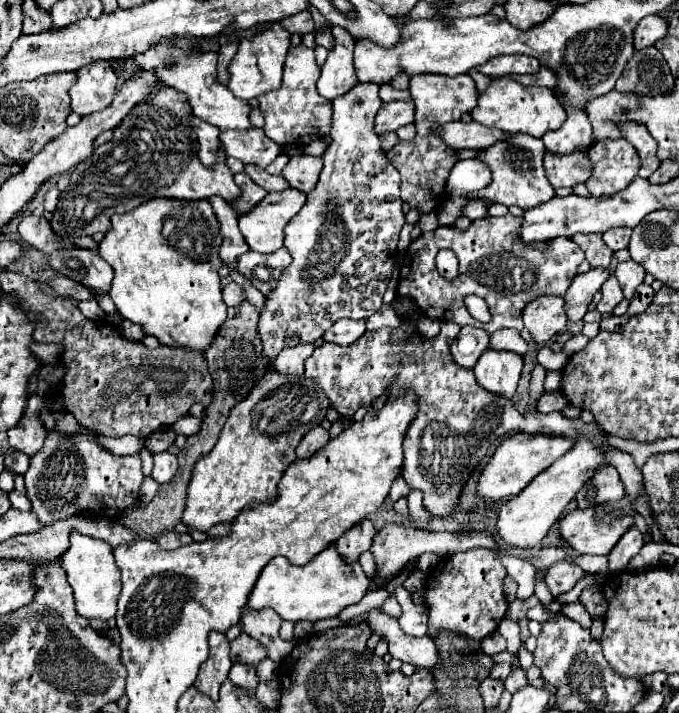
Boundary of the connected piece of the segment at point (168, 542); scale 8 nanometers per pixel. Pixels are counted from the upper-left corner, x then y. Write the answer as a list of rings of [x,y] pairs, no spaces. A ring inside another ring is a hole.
[[[164,532],[156,538],[156,542],[160,544],[160,548],[164,550],[174,550],[174,548],[180,548],[180,546],[186,546],[192,542],[190,534],[178,534],[178,532]]]

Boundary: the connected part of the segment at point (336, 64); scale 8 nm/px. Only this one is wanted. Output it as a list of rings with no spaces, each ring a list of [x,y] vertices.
[[[340,26],[332,28],[336,46],[334,50],[328,52],[328,60],[322,66],[322,76],[318,80],[318,92],[326,100],[334,100],[356,86],[358,78],[354,76],[354,64],[352,64],[352,50],[354,50],[354,40],[350,32],[346,32]]]

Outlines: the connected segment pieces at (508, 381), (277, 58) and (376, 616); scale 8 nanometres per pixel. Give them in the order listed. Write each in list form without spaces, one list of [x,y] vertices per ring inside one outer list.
[[[488,348],[474,366],[476,380],[492,394],[512,398],[520,380],[524,358],[514,352]]]
[[[262,24],[260,28],[266,28],[266,32],[258,32],[254,40],[240,40],[236,56],[228,64],[228,88],[234,96],[250,100],[258,98],[260,94],[266,94],[270,90],[280,88],[282,84],[282,66],[286,52],[290,48],[290,32],[284,30],[280,24]]]
[[[378,608],[370,610],[368,614],[370,614],[368,624],[372,626],[372,630],[380,632],[388,640],[392,658],[408,662],[416,668],[424,668],[428,672],[434,670],[434,666],[440,662],[440,652],[438,652],[432,638],[428,638],[428,636],[422,636],[422,638],[406,636],[402,632],[402,628],[398,626],[398,618],[386,616]]]

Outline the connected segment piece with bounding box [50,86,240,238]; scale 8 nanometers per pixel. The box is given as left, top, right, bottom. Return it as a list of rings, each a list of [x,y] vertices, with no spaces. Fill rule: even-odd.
[[[170,86],[162,88],[156,96],[146,98],[138,102],[114,128],[114,136],[110,142],[98,146],[88,160],[82,160],[72,170],[70,176],[70,188],[68,192],[60,192],[54,216],[50,220],[50,226],[56,236],[60,238],[80,238],[80,236],[92,236],[96,232],[108,232],[112,228],[110,216],[114,212],[130,212],[132,208],[144,204],[150,198],[176,198],[176,200],[206,200],[210,196],[222,196],[224,200],[236,200],[238,198],[238,186],[232,180],[232,172],[226,166],[226,152],[220,146],[218,148],[218,162],[208,168],[198,158],[198,140],[192,130],[192,108],[188,104],[188,98],[184,92],[174,90]]]

